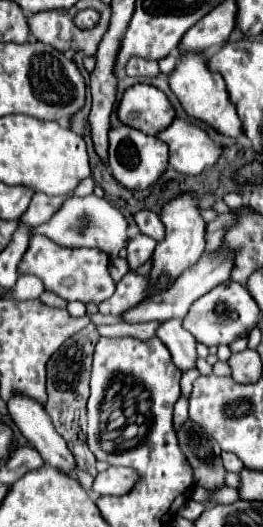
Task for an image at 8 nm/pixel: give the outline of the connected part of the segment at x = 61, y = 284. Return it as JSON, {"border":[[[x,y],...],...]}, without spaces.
{"border":[[[34,234],[26,254],[18,264],[18,276],[22,274],[38,276],[46,292],[54,292],[66,302],[78,300],[82,304],[94,302],[98,306],[100,302],[108,300],[116,290],[108,266],[110,266],[108,254],[104,254],[98,248],[64,248],[54,244],[50,238],[42,234]]]}

